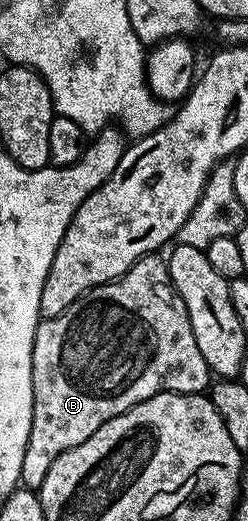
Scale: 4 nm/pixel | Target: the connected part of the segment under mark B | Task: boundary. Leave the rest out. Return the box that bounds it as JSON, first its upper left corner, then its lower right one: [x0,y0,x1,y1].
[20,253,209,492]

